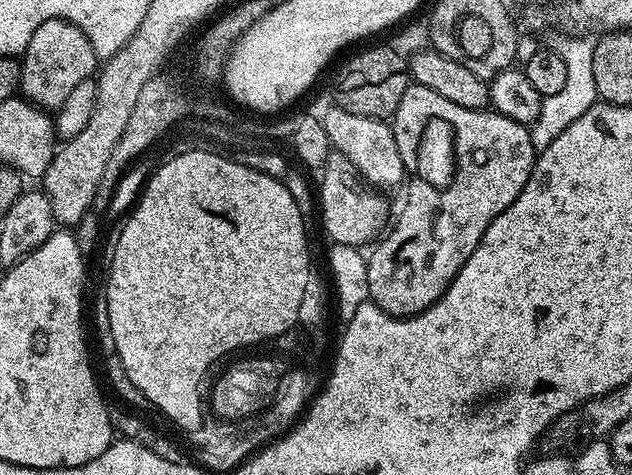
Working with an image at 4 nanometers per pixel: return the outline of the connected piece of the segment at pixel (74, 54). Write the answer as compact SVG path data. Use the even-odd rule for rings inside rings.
M48 19L48 23L40 23L40 27L36 27L28 47L20 55L20 60L21 96L47 111L57 111L78 84L91 80L96 73L94 48L88 35L84 35L78 25L60 19Z

